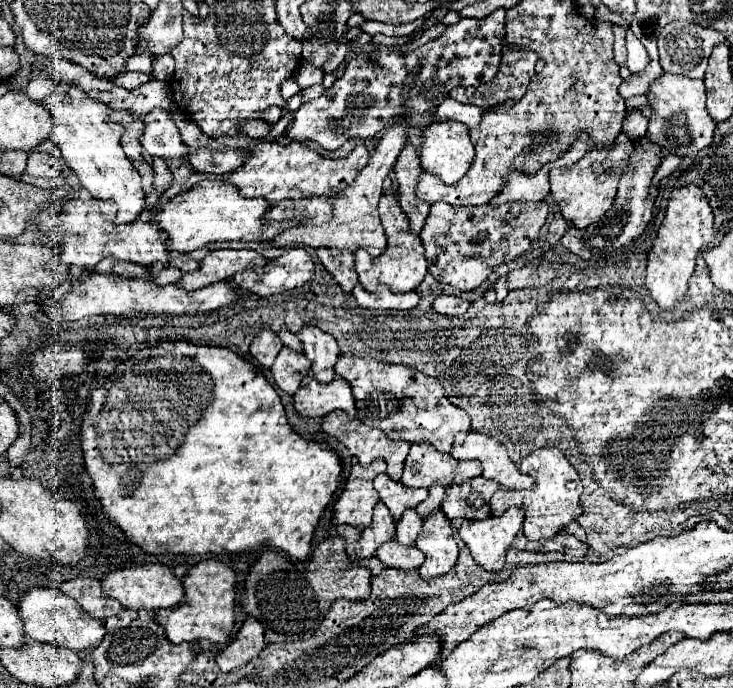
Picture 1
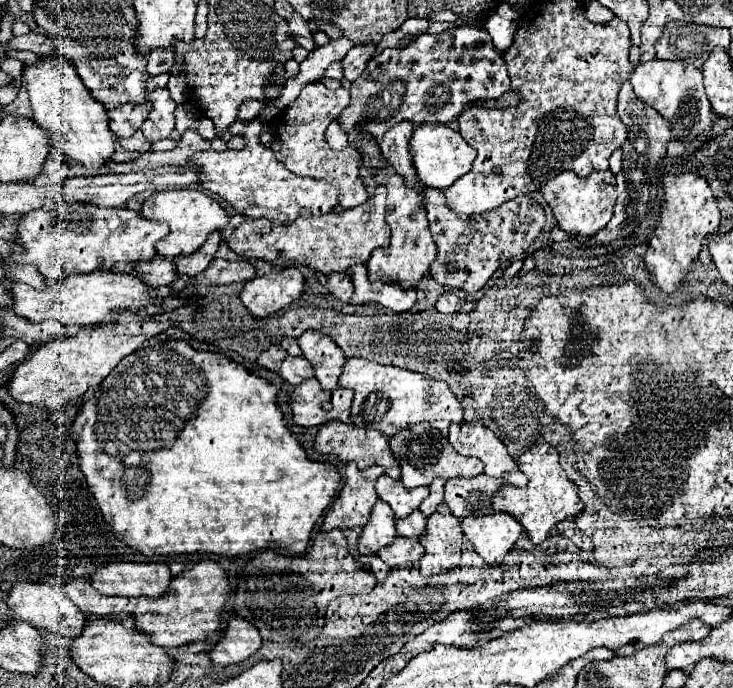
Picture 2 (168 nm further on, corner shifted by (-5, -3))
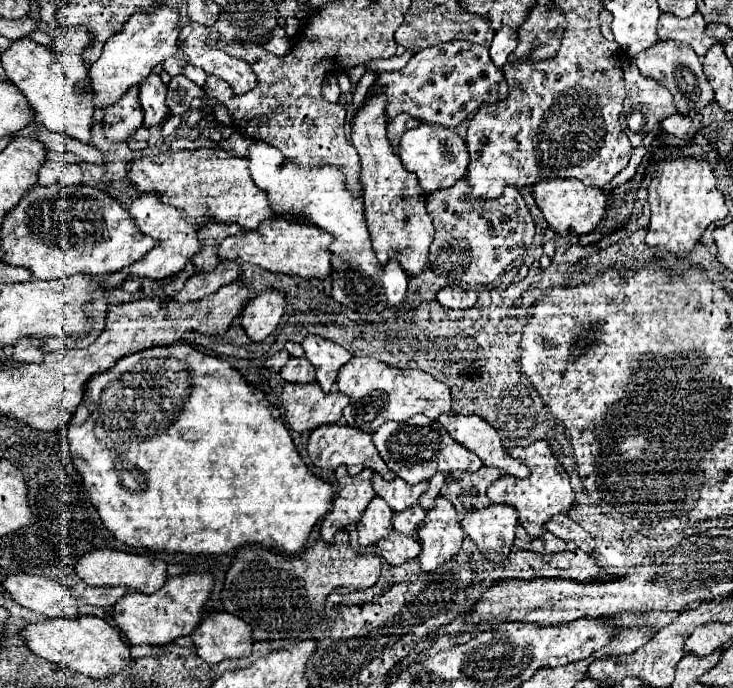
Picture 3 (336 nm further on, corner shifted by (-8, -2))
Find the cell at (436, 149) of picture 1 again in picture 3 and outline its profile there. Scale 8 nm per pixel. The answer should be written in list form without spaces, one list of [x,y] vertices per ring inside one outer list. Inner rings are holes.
[[[421,123],[419,127],[403,133],[403,137],[399,141],[399,153],[397,155],[401,157],[403,167],[417,175],[423,191],[435,191],[435,189],[451,187],[455,181],[459,181],[467,173],[467,165],[469,165],[465,141],[447,127],[427,125],[427,123]]]

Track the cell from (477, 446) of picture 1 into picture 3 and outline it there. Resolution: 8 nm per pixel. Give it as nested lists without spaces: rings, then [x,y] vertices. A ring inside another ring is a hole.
[[[451,413],[451,415],[441,415],[437,419],[447,433],[463,447],[469,451],[475,451],[475,455],[491,467],[497,467],[503,475],[513,475],[513,477],[527,477],[529,469],[513,459],[501,445],[501,439],[497,431],[479,415],[461,415],[461,413]]]

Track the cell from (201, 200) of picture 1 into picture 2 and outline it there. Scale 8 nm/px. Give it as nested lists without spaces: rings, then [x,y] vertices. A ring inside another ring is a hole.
[[[190,188],[164,190],[164,192],[150,196],[148,200],[144,200],[140,214],[144,218],[150,218],[154,222],[166,222],[170,226],[170,234],[166,236],[166,240],[162,240],[158,244],[158,254],[162,254],[166,258],[176,258],[180,254],[188,256],[188,254],[196,252],[214,230],[222,232],[230,224],[230,214],[226,212],[226,208],[222,204],[218,204],[218,200],[210,198],[204,192],[190,190]]]

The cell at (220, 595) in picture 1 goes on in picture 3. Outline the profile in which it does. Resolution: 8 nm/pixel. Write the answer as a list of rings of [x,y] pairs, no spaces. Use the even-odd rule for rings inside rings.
[[[207,573],[177,575],[169,577],[157,593],[147,595],[141,591],[131,591],[105,613],[109,615],[109,619],[129,645],[141,645],[141,643],[167,645],[177,637],[193,633],[193,629],[203,619],[203,605],[211,597],[211,589],[213,589],[213,577]]]

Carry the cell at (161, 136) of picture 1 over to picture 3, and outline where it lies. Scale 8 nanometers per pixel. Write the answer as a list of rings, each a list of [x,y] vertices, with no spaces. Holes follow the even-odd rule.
[[[151,73],[147,77],[147,81],[143,81],[143,85],[139,85],[139,105],[145,113],[143,127],[161,125],[165,115],[169,115],[169,109],[165,105],[165,93],[167,93],[167,87],[155,73]]]

